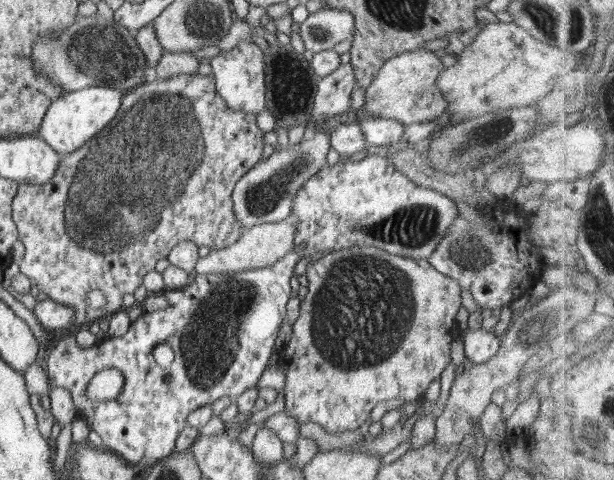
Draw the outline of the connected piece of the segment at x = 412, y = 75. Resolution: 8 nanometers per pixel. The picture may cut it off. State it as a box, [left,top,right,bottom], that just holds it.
[361,48,447,125]

